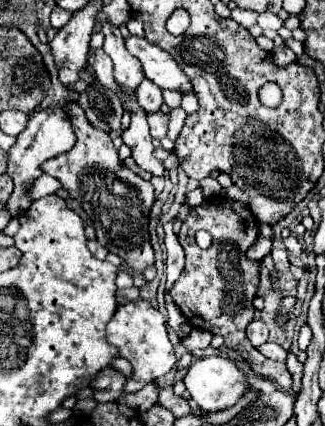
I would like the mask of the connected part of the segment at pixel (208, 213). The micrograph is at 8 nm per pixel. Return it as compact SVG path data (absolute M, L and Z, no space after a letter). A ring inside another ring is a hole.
M223 195L209 197L201 205L191 209L177 237L181 247L185 249L187 263L181 277L171 287L171 297L179 311L185 315L187 323L195 329L221 335L225 339L225 345L239 351L255 373L275 379L285 391L291 389L293 379L287 371L287 365L263 357L251 343L247 343L245 337L245 329L253 321L257 311L253 307L253 299L257 297L259 289L259 261L251 261L247 257L249 245L253 245L259 237L259 225L249 207ZM199 229L211 233L213 243L209 249L199 249L199 245L195 243L195 233Z

